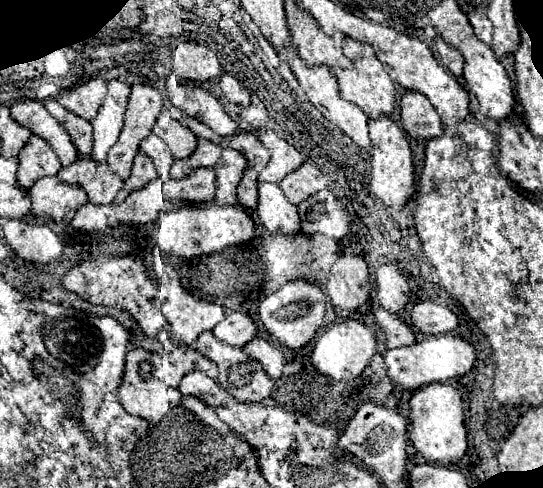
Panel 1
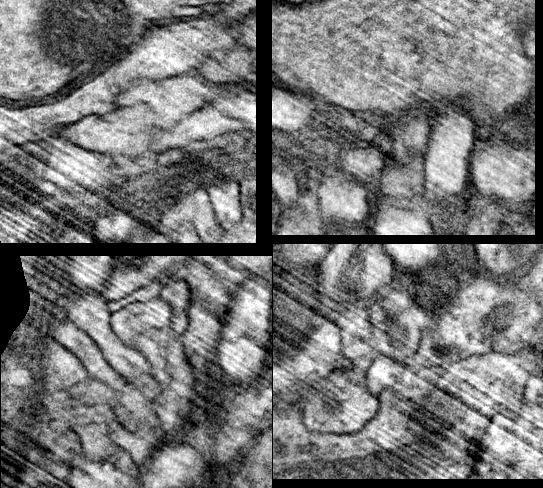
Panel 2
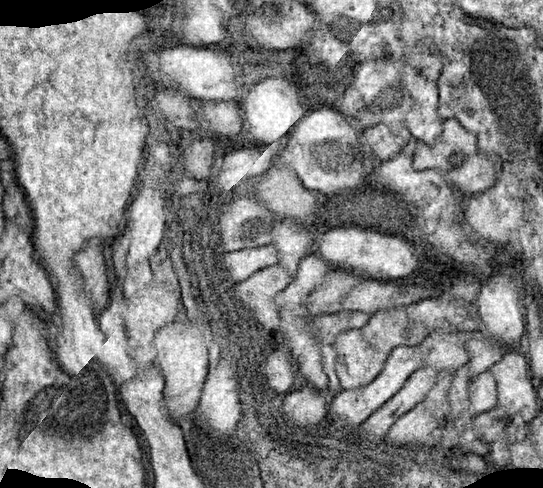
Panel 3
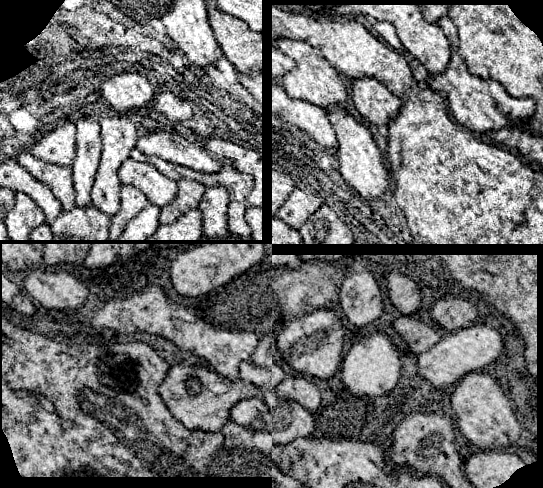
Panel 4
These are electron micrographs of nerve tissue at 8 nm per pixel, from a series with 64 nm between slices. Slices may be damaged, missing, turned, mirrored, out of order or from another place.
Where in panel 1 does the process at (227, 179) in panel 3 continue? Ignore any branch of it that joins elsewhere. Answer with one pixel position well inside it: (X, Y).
(349, 284)

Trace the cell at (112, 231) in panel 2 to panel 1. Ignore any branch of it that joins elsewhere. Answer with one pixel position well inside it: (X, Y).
(233, 91)

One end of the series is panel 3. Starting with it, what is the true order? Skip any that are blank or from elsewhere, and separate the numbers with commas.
3, 2, 4, 1

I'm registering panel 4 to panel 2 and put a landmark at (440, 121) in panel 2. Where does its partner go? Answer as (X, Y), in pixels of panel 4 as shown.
(478, 331)

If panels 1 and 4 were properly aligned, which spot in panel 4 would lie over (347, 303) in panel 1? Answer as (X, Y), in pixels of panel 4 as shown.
(369, 315)

